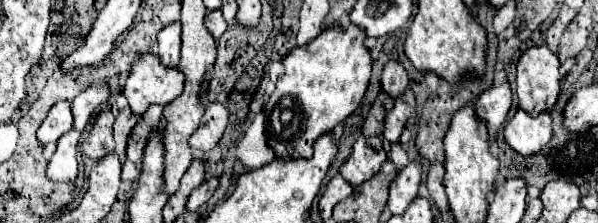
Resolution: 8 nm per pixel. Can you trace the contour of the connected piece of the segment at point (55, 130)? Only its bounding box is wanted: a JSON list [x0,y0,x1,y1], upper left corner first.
[36,100,72,146]

